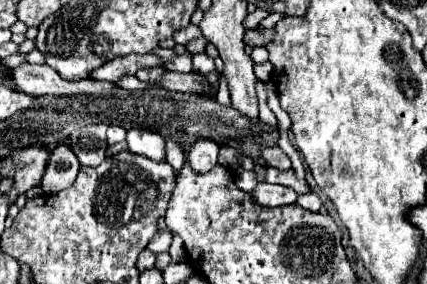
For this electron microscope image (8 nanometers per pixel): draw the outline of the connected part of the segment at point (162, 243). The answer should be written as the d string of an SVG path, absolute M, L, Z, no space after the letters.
M158 230L158 234L154 234L154 238L150 240L150 246L148 246L148 248L157 255L159 253L168 252L170 242L172 242L172 234L166 232L166 230Z

